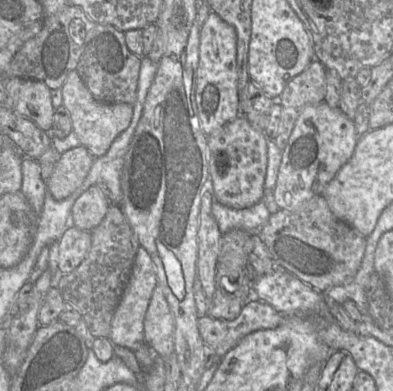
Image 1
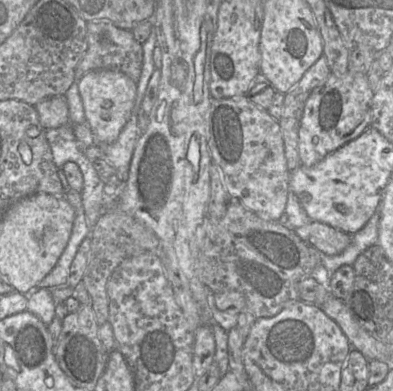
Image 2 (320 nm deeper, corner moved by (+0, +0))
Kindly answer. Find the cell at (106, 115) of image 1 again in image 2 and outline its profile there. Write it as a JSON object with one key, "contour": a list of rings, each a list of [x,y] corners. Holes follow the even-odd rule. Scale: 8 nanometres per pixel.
{"contour":[[[93,70],[78,81],[86,123],[89,125],[95,144],[115,142],[127,123],[134,106],[137,83],[120,71]]]}

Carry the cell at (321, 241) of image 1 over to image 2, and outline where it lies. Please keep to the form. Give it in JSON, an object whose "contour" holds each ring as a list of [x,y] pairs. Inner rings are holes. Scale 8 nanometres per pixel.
{"contour":[[[311,220],[305,227],[295,229],[319,254],[328,256],[343,252],[351,242],[351,235],[328,224]]]}

